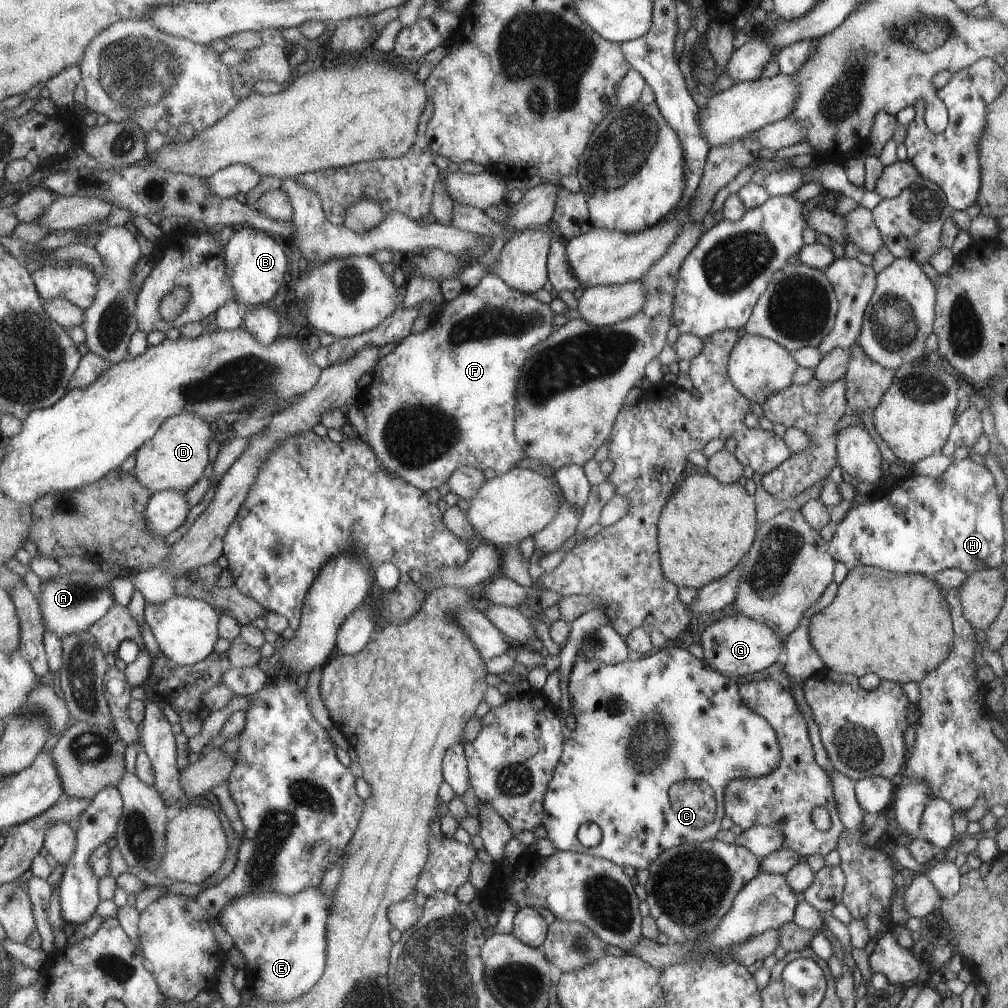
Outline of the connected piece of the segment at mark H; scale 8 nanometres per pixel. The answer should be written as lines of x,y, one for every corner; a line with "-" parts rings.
968,456
963,459
951,459
950,464
939,479
941,480
940,485
936,484
935,478
933,477
911,474
899,479
895,483
895,486
892,486
889,492
885,492
881,498
875,498
875,500
869,499
865,504
852,506
841,522
836,524
835,533
829,540
830,554
834,556
835,562
843,563
848,572
857,566
864,565
893,573
921,574
921,576
928,578
934,573
939,573
939,570
949,568
957,568
957,570
961,570
961,572
971,573
976,570
999,567
1001,560
1003,560
1003,544
1005,544
1005,538
1003,538
1003,522
1001,522
1002,512
999,512
999,498
997,498
997,492
995,492
995,482
993,482
991,472
985,468
985,465
973,463

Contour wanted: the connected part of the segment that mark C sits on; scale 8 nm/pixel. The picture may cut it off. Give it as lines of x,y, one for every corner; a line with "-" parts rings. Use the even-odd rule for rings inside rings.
664,645
663,649
651,656
645,656
637,661
626,659
619,664
603,664
597,660
581,658
576,656
573,662
573,668
569,672
567,692
569,692
569,712
575,719
575,727
570,732
565,733
561,755
553,776
547,784
545,797
542,805
542,826
546,831
547,840
555,848
555,851
567,851
573,853
584,853
593,857
603,857
607,861
613,862
618,866
623,866
630,871
636,871
647,868
651,862
658,858
659,854
667,849
689,844
689,842
703,842
714,839
719,833
719,820
723,814
723,800
725,796
725,786
733,778
756,778
769,774
777,762
779,762
778,738
771,730
771,726
751,712
739,700
739,692
735,682
731,682
725,675
719,674
713,668
707,665
705,660
693,658
687,650
675,648
672,645
-
584,822
596,824
603,836
603,840
592,848
584,848
576,838
579,826

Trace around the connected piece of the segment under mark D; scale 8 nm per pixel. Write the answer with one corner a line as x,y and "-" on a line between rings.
197,413
173,415
162,424
162,428
150,441
136,452
136,464
132,473
155,493
173,489
184,493
204,478
209,466
209,445
213,438
211,426

